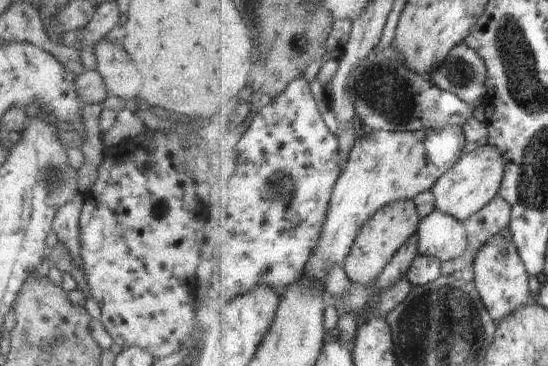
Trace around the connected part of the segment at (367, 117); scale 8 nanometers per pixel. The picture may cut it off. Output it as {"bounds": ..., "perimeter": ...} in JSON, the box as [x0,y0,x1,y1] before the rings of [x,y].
{"bounds":[351,47,474,132],"perimeter":[[[379,47],[355,69],[351,94],[365,130],[419,132],[441,127],[464,126],[473,118],[474,108],[449,91],[434,84],[430,77],[412,71],[395,47]]]}

